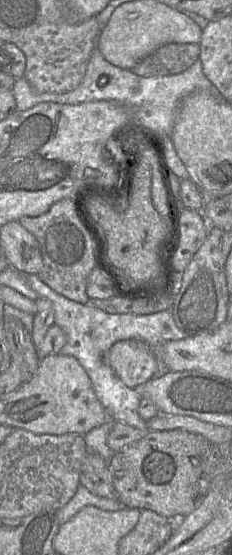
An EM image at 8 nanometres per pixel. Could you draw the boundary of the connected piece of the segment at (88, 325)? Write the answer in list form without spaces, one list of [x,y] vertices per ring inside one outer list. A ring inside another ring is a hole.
[[[24,274],[28,285],[39,297],[50,300],[53,304],[55,324],[66,334],[66,344],[61,348],[63,355],[73,356],[91,375],[96,360],[101,360],[113,344],[121,340],[136,339],[146,342],[151,348],[159,348],[163,343],[186,338],[175,324],[169,310],[146,314],[109,314],[90,305],[82,305],[55,292],[36,274]]]

